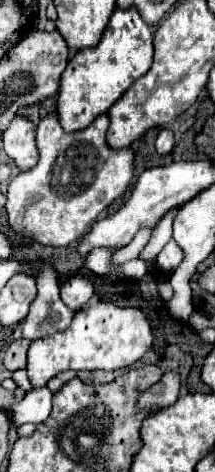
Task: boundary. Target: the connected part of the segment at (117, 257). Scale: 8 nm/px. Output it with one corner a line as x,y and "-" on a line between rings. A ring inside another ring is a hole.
141,229
141,231
137,233
137,237
135,237
127,247
119,249
119,251
111,257
111,263
121,265
121,263
125,263
125,261
135,259
135,257
139,255
139,251
145,247
145,243
149,241
149,235
151,235
151,229

